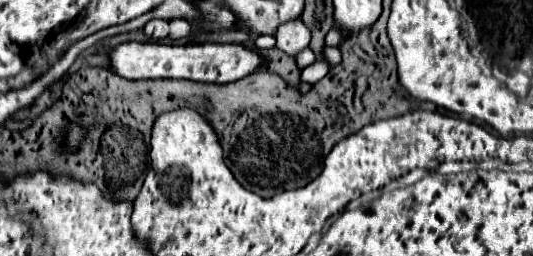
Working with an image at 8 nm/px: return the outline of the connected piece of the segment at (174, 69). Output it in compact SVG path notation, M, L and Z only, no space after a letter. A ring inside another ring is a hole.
M121 43L111 53L111 69L125 79L191 79L231 83L249 73L255 73L261 65L259 55L243 45L159 45L159 43Z

